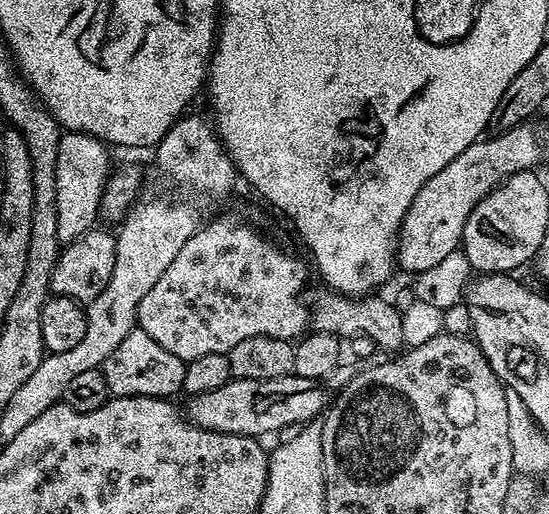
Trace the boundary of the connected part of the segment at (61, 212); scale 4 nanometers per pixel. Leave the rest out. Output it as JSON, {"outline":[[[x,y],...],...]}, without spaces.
{"outline":[[[64,133],[57,156],[57,236],[60,243],[75,242],[96,229],[101,218],[103,191],[113,173],[108,143],[91,134]]]}

